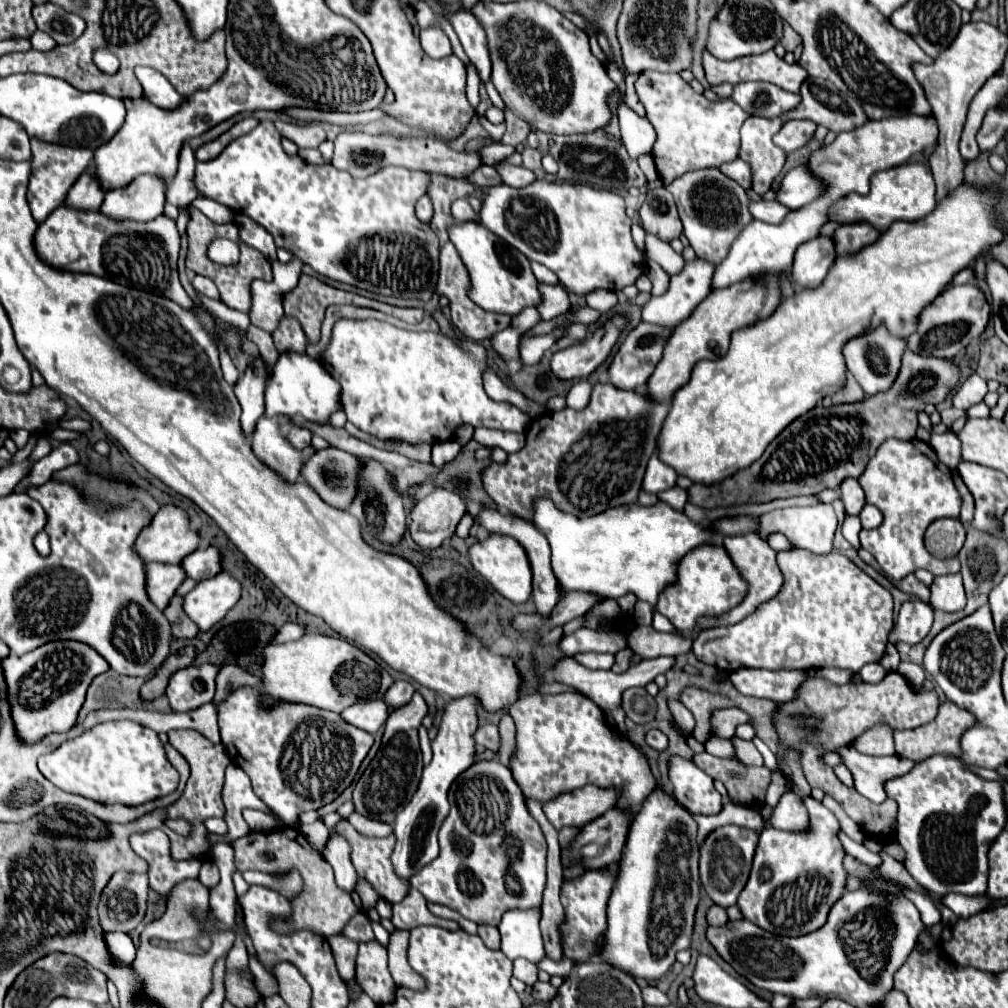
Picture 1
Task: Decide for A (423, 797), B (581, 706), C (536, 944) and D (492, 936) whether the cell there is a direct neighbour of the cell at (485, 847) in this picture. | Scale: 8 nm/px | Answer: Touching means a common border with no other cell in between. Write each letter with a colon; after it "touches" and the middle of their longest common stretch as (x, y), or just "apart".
A: touches (433, 858)
B: touches (516, 782)
C: touches (517, 909)
D: touches (488, 924)

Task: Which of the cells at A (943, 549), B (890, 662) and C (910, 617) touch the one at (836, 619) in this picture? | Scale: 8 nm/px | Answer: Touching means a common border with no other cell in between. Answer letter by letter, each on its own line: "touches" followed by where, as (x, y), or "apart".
A: apart
B: touches (884, 651)
C: touches (890, 632)

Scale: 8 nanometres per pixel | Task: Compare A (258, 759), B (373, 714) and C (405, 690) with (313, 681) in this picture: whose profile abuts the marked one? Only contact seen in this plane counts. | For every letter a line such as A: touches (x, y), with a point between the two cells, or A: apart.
A: touches (293, 703)
B: touches (361, 701)
C: touches (386, 689)

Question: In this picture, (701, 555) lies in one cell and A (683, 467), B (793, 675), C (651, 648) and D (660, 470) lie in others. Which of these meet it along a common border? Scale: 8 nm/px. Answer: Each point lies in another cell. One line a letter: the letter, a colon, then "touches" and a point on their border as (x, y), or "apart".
A: apart
B: apart
C: touches (685, 632)
D: apart

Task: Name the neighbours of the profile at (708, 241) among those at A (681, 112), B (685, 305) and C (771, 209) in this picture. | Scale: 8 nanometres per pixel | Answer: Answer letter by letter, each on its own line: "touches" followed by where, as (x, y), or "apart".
A: touches (693, 170)
B: touches (707, 260)
C: touches (750, 211)

